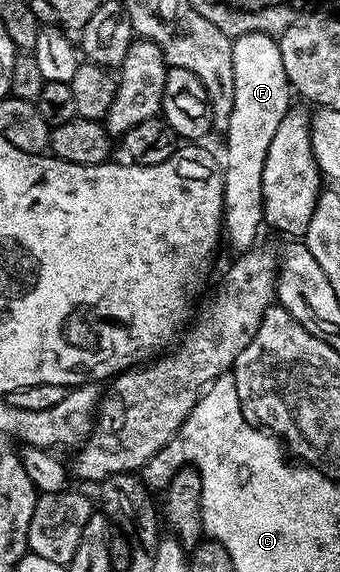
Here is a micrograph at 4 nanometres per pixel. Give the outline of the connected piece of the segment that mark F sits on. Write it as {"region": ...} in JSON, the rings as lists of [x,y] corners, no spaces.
{"region":[[[256,31],[233,39],[233,68],[235,69],[235,101],[225,135],[223,155],[223,235],[234,247],[234,252],[248,250],[258,242],[257,234],[265,223],[263,205],[263,165],[271,137],[279,129],[279,121],[289,112],[291,88],[283,69],[280,42],[272,35]]]}

